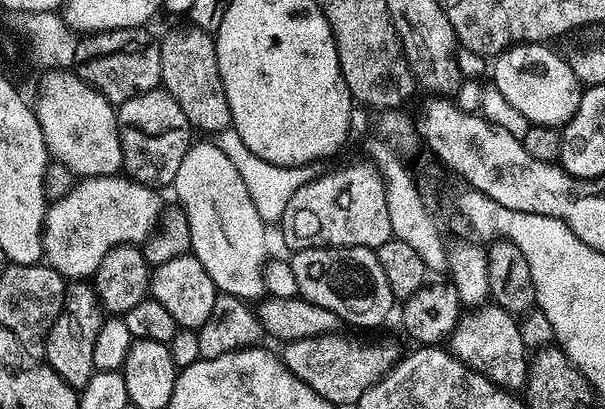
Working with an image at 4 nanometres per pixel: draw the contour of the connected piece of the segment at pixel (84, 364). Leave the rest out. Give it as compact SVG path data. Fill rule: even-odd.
M87 280L72 281L65 292L61 312L45 343L45 362L57 372L57 376L61 376L61 380L65 380L73 387L82 388L89 384L89 380L96 372L93 364L93 343L97 340L97 332L101 332L104 317L105 310L100 305L94 285Z

